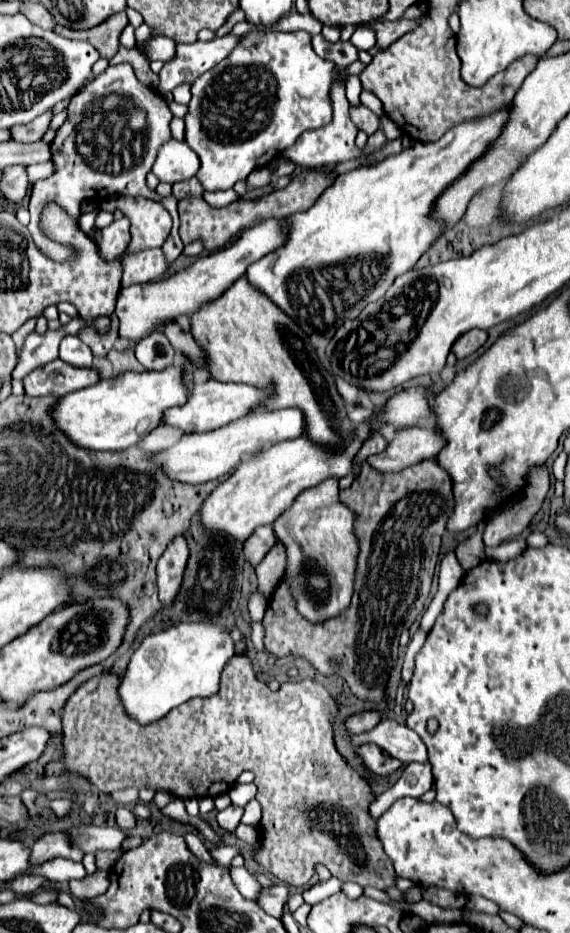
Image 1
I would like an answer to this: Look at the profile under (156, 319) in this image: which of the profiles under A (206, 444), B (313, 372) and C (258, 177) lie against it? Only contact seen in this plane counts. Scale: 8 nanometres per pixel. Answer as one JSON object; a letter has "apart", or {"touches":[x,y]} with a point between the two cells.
{"A":"apart","B":{"touches":[218,297]},"C":"apart"}

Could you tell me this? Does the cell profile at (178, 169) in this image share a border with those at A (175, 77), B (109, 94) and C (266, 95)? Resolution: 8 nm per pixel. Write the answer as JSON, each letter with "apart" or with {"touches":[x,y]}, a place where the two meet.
{"A":"apart","B":{"touches":[158,151]},"C":{"touches":[196,154]}}

